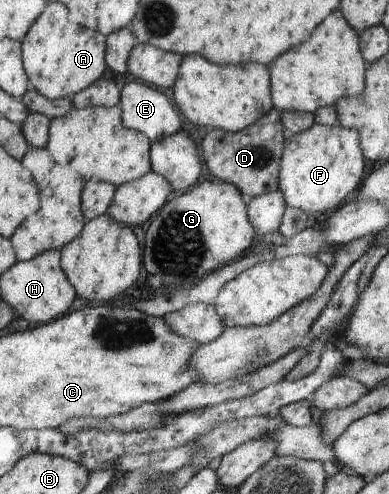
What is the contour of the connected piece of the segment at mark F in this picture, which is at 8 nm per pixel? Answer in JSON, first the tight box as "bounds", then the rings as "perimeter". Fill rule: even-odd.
{"bounds":[280,123,365,219],"perimeter":[[[316,123],[301,134],[288,134],[280,170],[280,192],[287,206],[299,208],[315,219],[320,219],[321,217],[315,217],[315,212],[335,211],[343,200],[353,200],[365,182],[365,156],[363,148],[359,146],[359,134],[359,131],[348,127],[323,126]]]}

